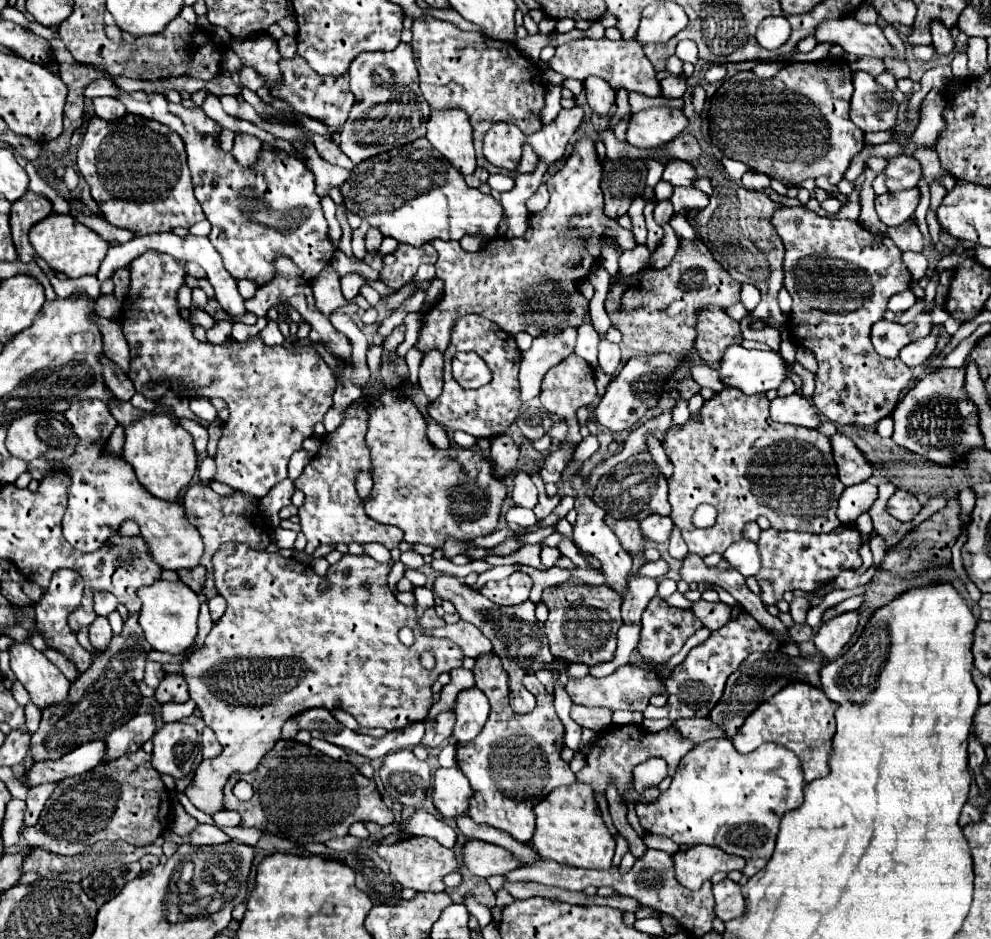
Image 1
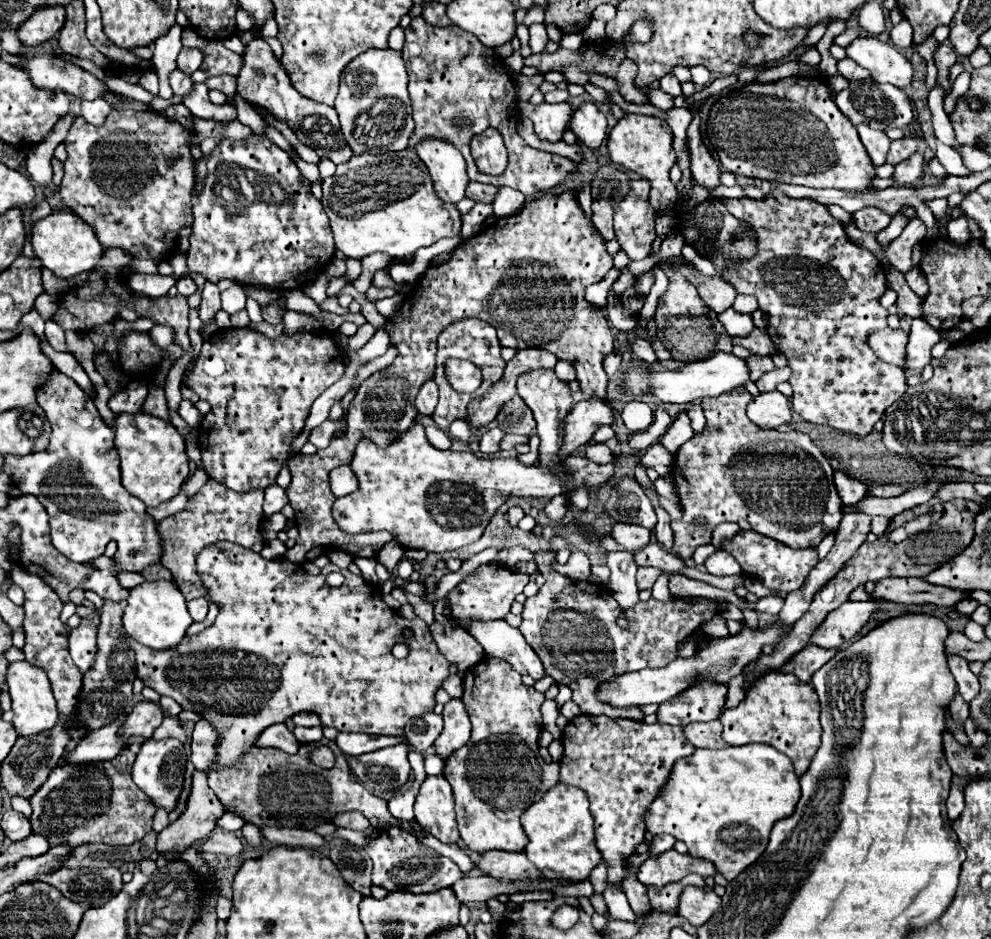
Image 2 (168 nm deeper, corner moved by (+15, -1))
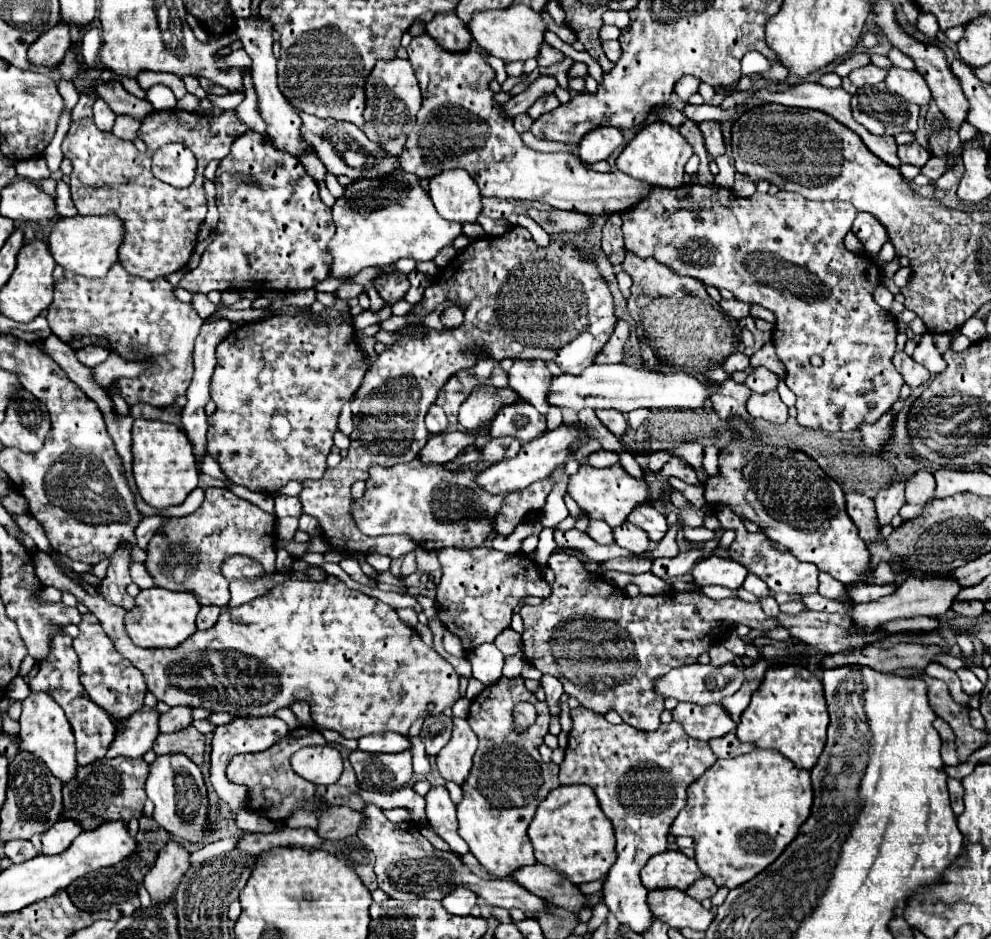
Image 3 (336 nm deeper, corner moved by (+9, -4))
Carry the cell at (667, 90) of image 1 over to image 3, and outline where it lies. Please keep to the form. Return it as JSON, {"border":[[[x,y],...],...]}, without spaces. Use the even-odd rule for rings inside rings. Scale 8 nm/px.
{"border":[[[683,75],[683,79],[679,79],[675,83],[675,93],[687,101],[693,93],[697,93],[697,87],[699,87],[699,79],[695,79],[693,75]]]}

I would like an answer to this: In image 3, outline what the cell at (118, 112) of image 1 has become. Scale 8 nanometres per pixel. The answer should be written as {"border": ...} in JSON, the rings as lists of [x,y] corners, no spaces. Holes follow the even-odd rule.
{"border":[[[97,99],[93,105],[93,121],[101,131],[111,131],[115,123],[115,113],[109,109],[109,105],[103,99]]]}

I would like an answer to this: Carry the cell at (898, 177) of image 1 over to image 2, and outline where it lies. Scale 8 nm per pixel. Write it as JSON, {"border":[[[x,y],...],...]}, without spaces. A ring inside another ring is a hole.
{"border":[[[913,154],[909,160],[905,160],[905,162],[901,162],[901,164],[897,164],[895,166],[895,174],[893,174],[893,178],[895,178],[895,182],[899,184],[899,186],[903,186],[903,184],[913,184],[921,174],[923,174],[923,166],[925,166],[925,158],[923,158],[923,154]]]}

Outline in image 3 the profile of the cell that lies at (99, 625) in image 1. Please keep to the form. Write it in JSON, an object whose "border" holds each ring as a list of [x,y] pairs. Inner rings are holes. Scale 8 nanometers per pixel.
{"border":[[[93,613],[83,615],[79,623],[79,635],[73,639],[73,649],[77,651],[81,661],[81,685],[99,707],[103,707],[117,721],[143,709],[147,685],[143,681],[141,671],[115,651],[111,639],[107,639],[99,619],[95,619]]]}

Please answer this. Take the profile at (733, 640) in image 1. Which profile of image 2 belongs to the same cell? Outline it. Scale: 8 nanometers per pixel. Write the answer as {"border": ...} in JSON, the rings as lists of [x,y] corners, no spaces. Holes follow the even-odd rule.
{"border":[[[695,684],[673,700],[659,706],[657,718],[663,724],[687,726],[693,722],[717,720],[725,706],[725,688],[717,684]]]}

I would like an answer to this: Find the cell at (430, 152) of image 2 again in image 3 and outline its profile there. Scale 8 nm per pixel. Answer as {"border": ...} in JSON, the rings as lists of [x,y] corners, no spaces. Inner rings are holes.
{"border":[[[463,169],[441,171],[439,175],[431,177],[429,195],[439,215],[449,221],[477,221],[481,213],[479,187]]]}

